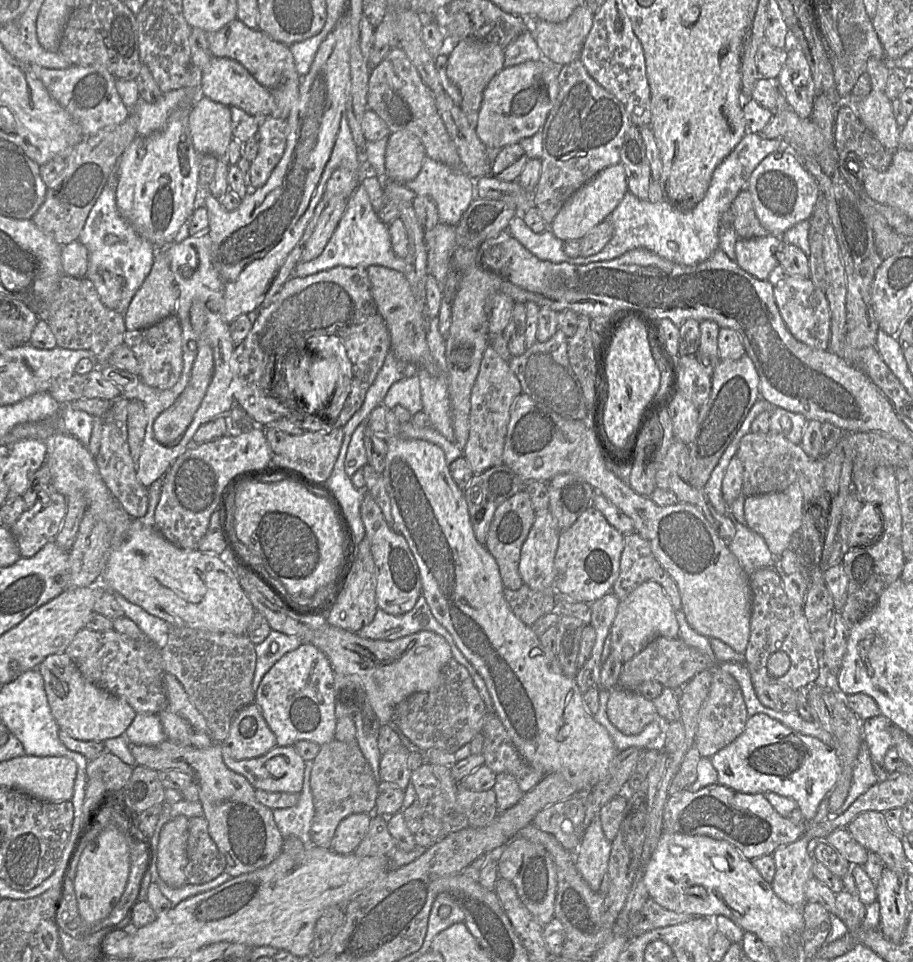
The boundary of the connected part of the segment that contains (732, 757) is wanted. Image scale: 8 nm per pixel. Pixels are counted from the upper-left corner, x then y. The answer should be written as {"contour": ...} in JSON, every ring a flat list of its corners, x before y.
{"contour":[[763,713,750,716,744,731,712,755,710,761,718,773,718,784,747,794,774,792,789,797,797,803,806,821,814,818,821,801,832,791,841,773,839,757,834,747,813,736,801,734]]}

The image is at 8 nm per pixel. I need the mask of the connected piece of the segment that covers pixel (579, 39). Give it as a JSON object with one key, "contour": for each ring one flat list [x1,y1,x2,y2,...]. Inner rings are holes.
{"contour":[[579,4,572,14,559,23,532,20,529,26,539,50,558,67,579,59,585,39,593,25,593,13]]}

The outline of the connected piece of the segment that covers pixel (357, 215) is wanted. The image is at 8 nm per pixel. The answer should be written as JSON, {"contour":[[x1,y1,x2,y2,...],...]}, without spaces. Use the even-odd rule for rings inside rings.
{"contour":[[361,182,348,198,347,207,322,253,308,262,299,262,292,276,306,277,338,266,347,268,382,266,405,272,405,260,397,257,392,250,388,225,379,219]]}

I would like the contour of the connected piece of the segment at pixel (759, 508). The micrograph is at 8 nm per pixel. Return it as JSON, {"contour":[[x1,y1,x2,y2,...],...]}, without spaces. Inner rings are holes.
{"contour":[[798,483,783,491,748,496,744,502,746,525,765,540,773,555,782,555,789,548,793,534,800,528,803,515,803,494]]}

